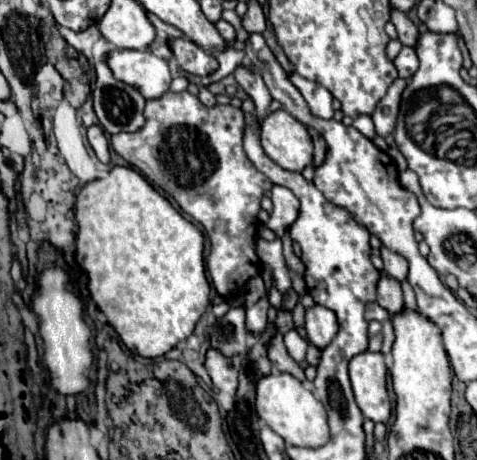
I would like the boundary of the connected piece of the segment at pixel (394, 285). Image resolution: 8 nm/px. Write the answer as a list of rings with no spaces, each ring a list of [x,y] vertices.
[[[381,273],[381,281],[377,285],[377,303],[383,309],[387,309],[389,315],[401,313],[405,309],[405,301],[403,301],[403,291],[401,291],[399,281]]]

